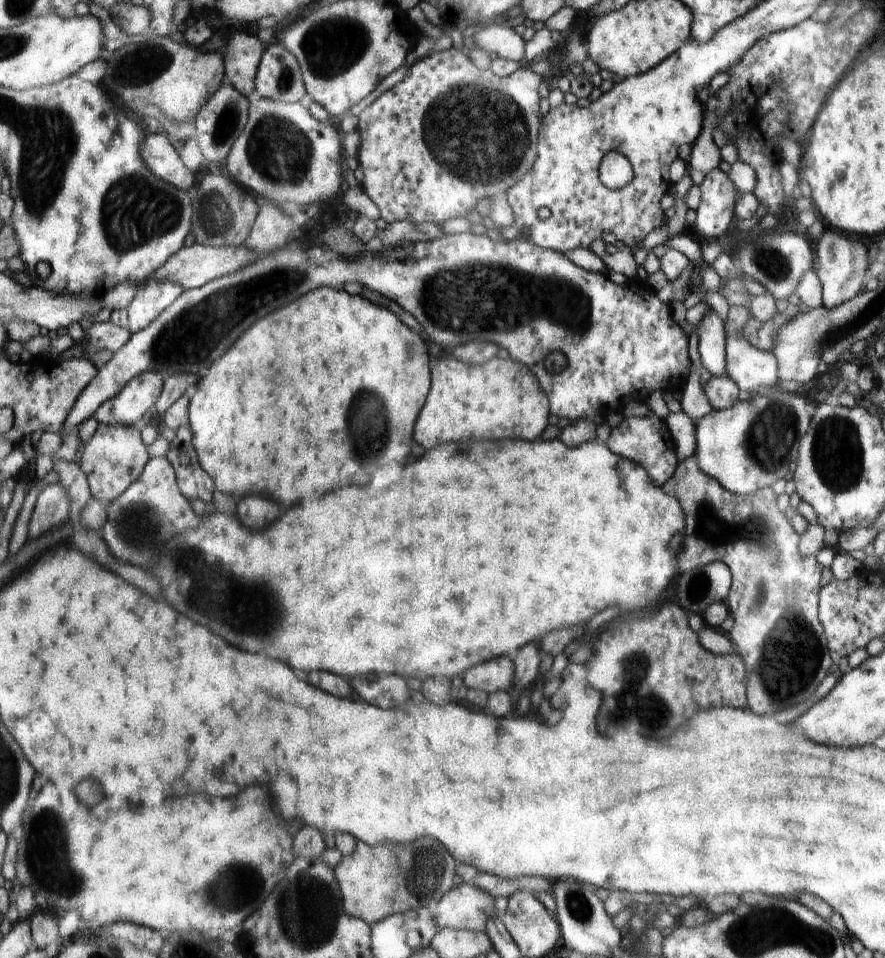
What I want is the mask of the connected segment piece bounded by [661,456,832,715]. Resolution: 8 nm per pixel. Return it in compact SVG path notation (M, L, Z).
M695 456L681 460L675 475L661 489L668 496L678 498L684 512L680 570L686 572L716 561L726 564L730 570L731 587L724 603L734 618L734 626L730 630L732 645L742 657L748 672L748 708L760 715L772 715L777 710L791 706L812 704L813 694L832 664L818 616L823 567L814 557L800 556L799 535L791 520L778 509L777 495L771 487L760 488L760 491L746 496L730 493L700 470Z

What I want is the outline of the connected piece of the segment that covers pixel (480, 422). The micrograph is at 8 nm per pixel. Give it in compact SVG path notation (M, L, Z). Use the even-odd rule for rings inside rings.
M452 355L446 356L448 358L442 358L442 360L438 360L432 366L432 396L428 396L428 408L423 408L421 412L422 416L419 415L420 424L416 424L415 428L416 442L420 446L424 446L428 450L428 448L432 448L436 444L444 444L444 442L466 442L468 438L472 438L472 440L492 440L492 438L504 438L504 436L516 436L516 438L522 438L522 440L536 440L536 438L540 438L540 434L544 432L544 428L548 424L548 416L550 416L551 410L551 408L548 408L548 400L550 398L543 390L540 390L538 380L536 380L537 377L532 374L532 371L526 365L511 358L502 360L502 358L495 357L489 362L486 362L486 364L482 364L482 366L472 366L472 364L464 364L462 360L452 358Z

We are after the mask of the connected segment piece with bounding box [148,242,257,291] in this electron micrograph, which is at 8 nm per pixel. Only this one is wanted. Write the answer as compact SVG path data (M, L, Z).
M194 242L190 246L184 245L182 251L175 252L162 267L152 273L148 280L170 281L180 285L183 290L200 288L211 280L219 279L222 275L239 271L257 258L257 254L240 245L239 247L215 247L201 245Z

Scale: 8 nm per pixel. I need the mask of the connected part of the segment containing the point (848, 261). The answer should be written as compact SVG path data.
M834 230L822 232L815 245L813 248L816 256L814 256L813 268L822 286L823 306L826 309L834 309L858 296L862 291L869 265L868 252L862 242L842 236Z

